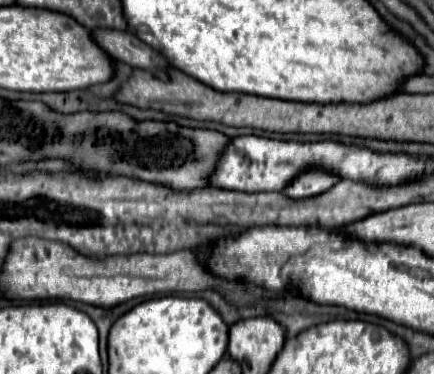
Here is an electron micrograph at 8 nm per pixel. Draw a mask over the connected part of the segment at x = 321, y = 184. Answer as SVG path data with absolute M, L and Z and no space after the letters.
M309 169L305 173L299 173L297 177L293 177L293 181L289 181L283 189L283 195L293 197L293 199L305 199L305 197L313 197L313 195L321 195L327 189L331 189L335 183L339 183L341 179L325 169Z

